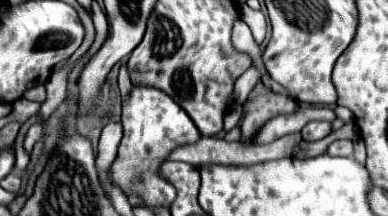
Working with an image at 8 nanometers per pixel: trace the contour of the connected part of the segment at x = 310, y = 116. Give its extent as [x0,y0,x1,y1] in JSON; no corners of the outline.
[255,107,335,143]

